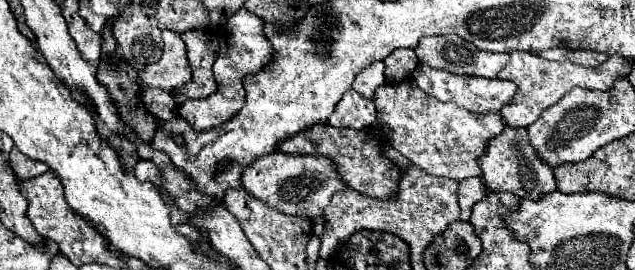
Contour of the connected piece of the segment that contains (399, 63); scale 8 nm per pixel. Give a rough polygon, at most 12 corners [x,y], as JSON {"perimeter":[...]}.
{"perimeter":[[396,48],[384,58],[388,78],[410,76],[416,68],[414,50]]}

